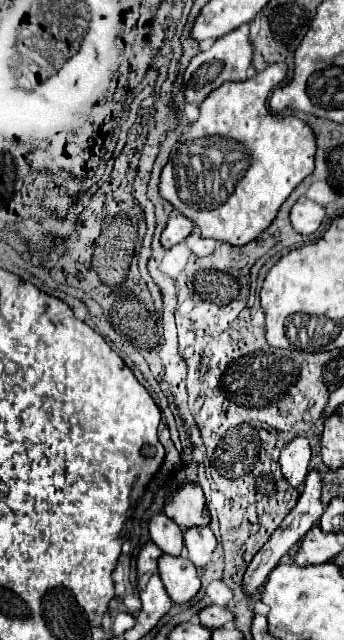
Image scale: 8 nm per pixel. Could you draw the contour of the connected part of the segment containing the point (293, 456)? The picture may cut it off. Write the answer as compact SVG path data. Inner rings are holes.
M296 437L282 449L280 467L282 467L282 475L294 489L302 487L310 467L310 445L306 437Z

